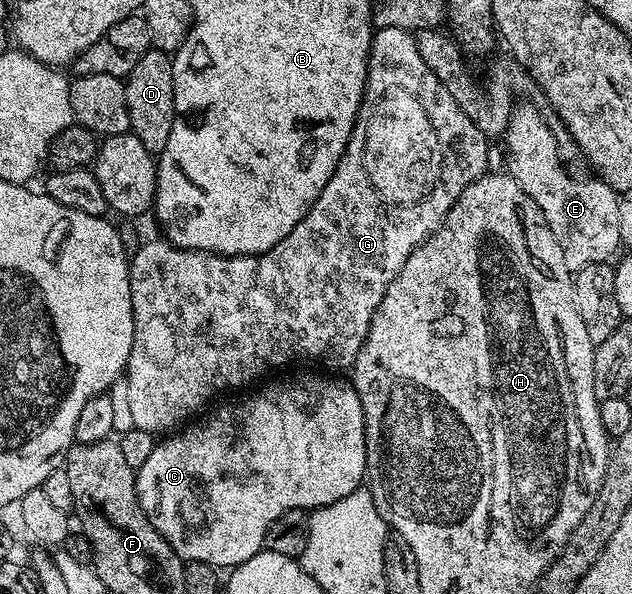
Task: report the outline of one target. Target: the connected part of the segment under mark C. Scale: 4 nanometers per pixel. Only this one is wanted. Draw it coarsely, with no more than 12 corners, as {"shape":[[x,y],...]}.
{"shape":[[300,374],[157,441],[146,516],[241,566],[361,489],[351,381]]}

